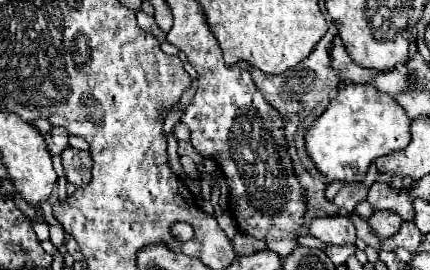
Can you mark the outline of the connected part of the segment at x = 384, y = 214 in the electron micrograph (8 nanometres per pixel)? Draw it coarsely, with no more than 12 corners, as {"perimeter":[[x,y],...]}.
{"perimeter":[[374,211],[368,219],[380,239],[392,237],[402,219],[392,211]]}

